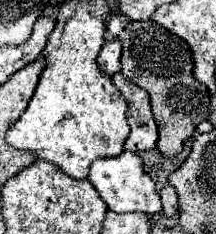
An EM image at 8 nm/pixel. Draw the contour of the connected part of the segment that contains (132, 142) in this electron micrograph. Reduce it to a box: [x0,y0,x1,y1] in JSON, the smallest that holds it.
[112,72,158,152]

